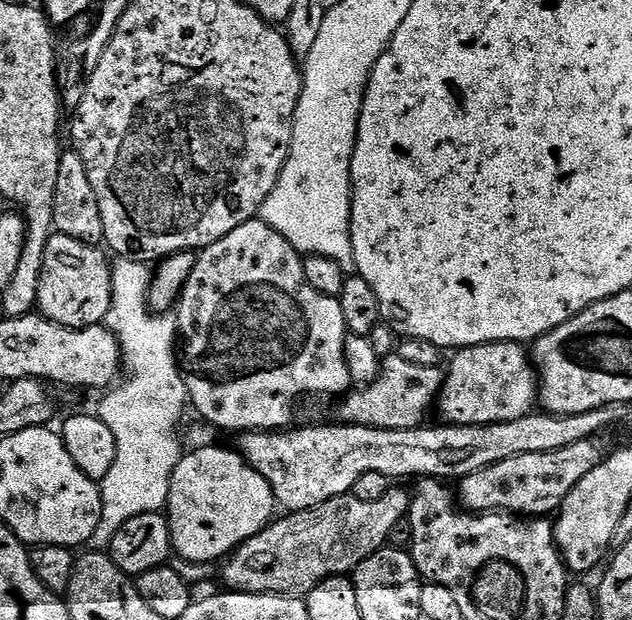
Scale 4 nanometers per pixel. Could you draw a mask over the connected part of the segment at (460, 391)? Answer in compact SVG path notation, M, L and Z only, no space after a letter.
M487 342L481 346L457 349L452 363L446 366L444 387L438 399L438 414L445 423L453 426L489 426L510 420L522 420L533 413L538 402L538 375L529 351L518 342Z

